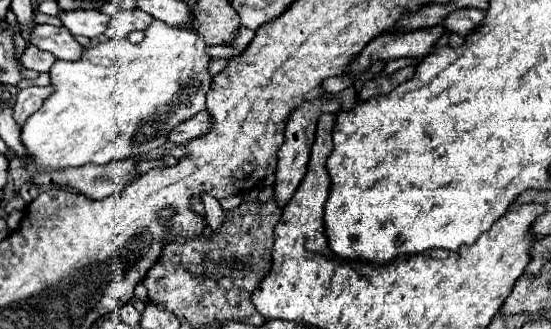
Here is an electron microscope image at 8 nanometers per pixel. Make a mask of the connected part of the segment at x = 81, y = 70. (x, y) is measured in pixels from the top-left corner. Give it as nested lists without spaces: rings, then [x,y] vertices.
[[[157,19],[151,21],[143,35],[145,39],[141,43],[131,43],[129,39],[109,39],[85,49],[79,61],[57,61],[53,65],[53,95],[45,99],[41,109],[21,127],[21,139],[27,147],[25,163],[31,175],[37,175],[37,171],[79,167],[85,163],[105,165],[131,155],[147,155],[157,151],[163,141],[167,141],[167,135],[175,125],[205,109],[205,93],[211,89],[213,77],[207,71],[211,57],[207,55],[203,37],[191,27],[171,27]]]

